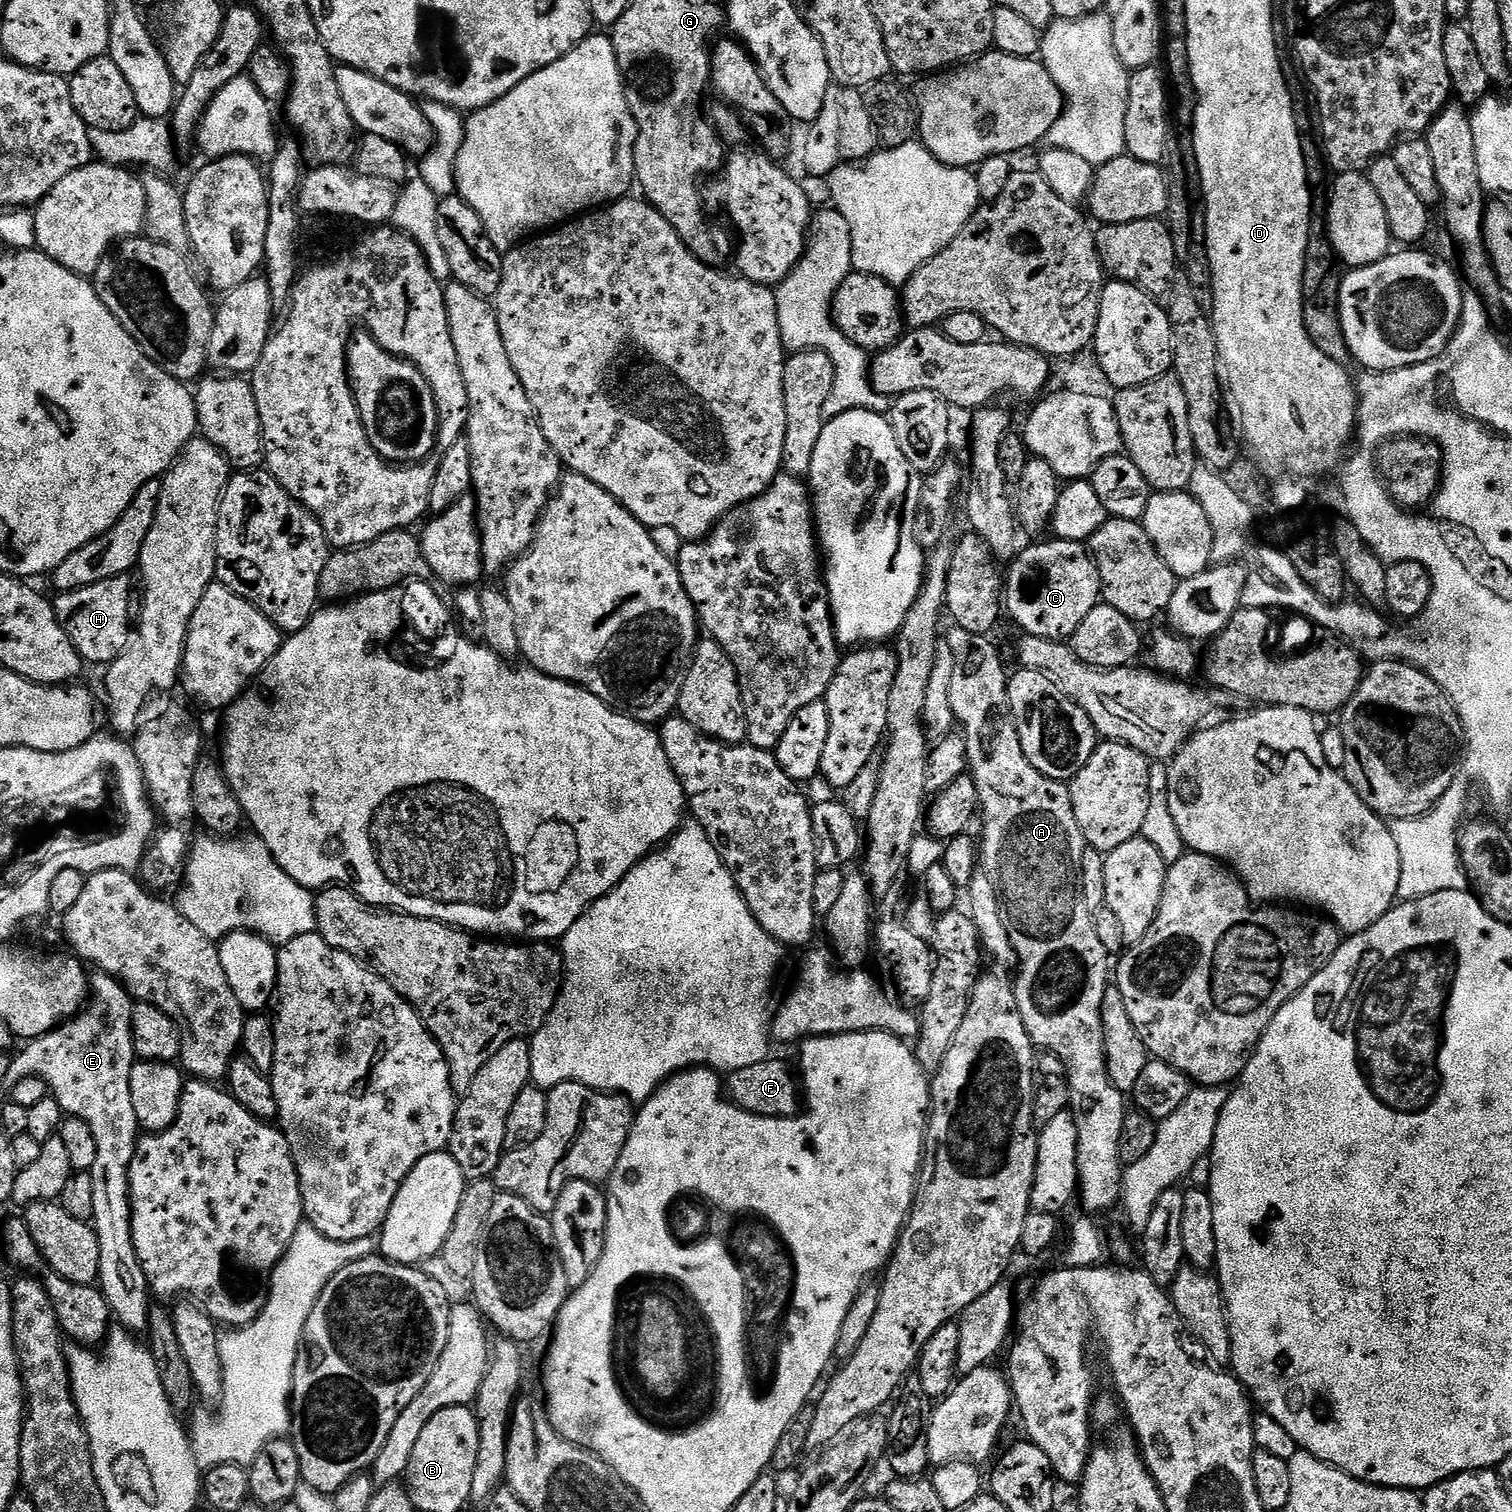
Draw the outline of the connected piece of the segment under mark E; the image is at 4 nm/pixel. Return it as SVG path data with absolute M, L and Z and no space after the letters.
M97 971L96 977L92 980L92 1005L89 1006L88 1012L84 1012L81 1016L73 1015L71 1018L65 1019L63 1023L52 1029L51 1032L47 1032L45 1036L37 1036L35 1040L25 1043L24 1049L15 1057L11 1057L8 1065L8 1074L13 1081L21 1080L27 1076L37 1076L42 1078L48 1084L51 1095L60 1104L61 1113L67 1114L69 1117L86 1122L86 1126L90 1126L90 1130L94 1134L94 1142L96 1143L96 1164L90 1170L92 1178L92 1210L90 1213L90 1223L93 1228L96 1229L96 1237L100 1243L100 1271L98 1273L98 1287L103 1292L106 1302L112 1308L113 1317L117 1321L120 1320L125 1329L132 1334L140 1334L149 1327L149 1313L150 1306L148 1306L148 1284L150 1288L150 1280L144 1270L144 1265L140 1262L138 1255L138 1244L134 1239L134 1232L132 1236L132 1215L134 1215L134 1209L130 1203L130 1181L128 1179L128 1168L132 1165L132 1157L136 1155L138 1151L138 1125L136 1122L136 1115L134 1114L134 1102L132 1101L132 1095L130 1094L130 1074L132 1073L132 1066L134 1061L137 1059L136 1045L132 1043L132 1010L134 1007L134 1001L128 994L128 989L117 977L109 976L106 972Z

